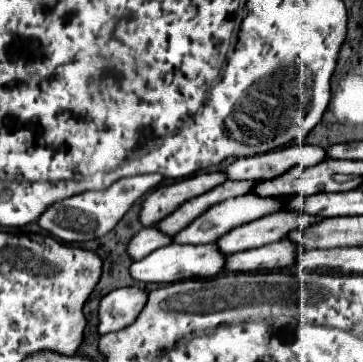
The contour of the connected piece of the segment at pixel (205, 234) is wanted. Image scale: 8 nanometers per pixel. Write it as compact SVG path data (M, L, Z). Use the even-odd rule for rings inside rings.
M259 194L231 198L209 208L203 216L199 216L173 238L177 244L209 244L235 226L243 226L255 218L279 212L283 202L287 202L287 198L259 198Z

